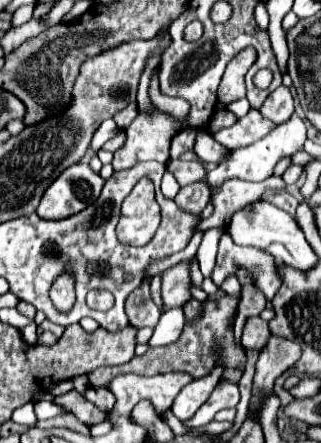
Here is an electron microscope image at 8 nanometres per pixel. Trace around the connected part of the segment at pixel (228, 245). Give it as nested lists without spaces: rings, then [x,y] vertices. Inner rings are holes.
[[[224,231],[218,243],[218,259],[212,281],[220,287],[230,275],[236,277],[238,269],[246,269],[248,273],[252,273],[256,287],[266,295],[268,301],[282,285],[280,265],[272,255],[254,247],[240,247],[232,243],[232,237],[228,235],[228,231]]]

